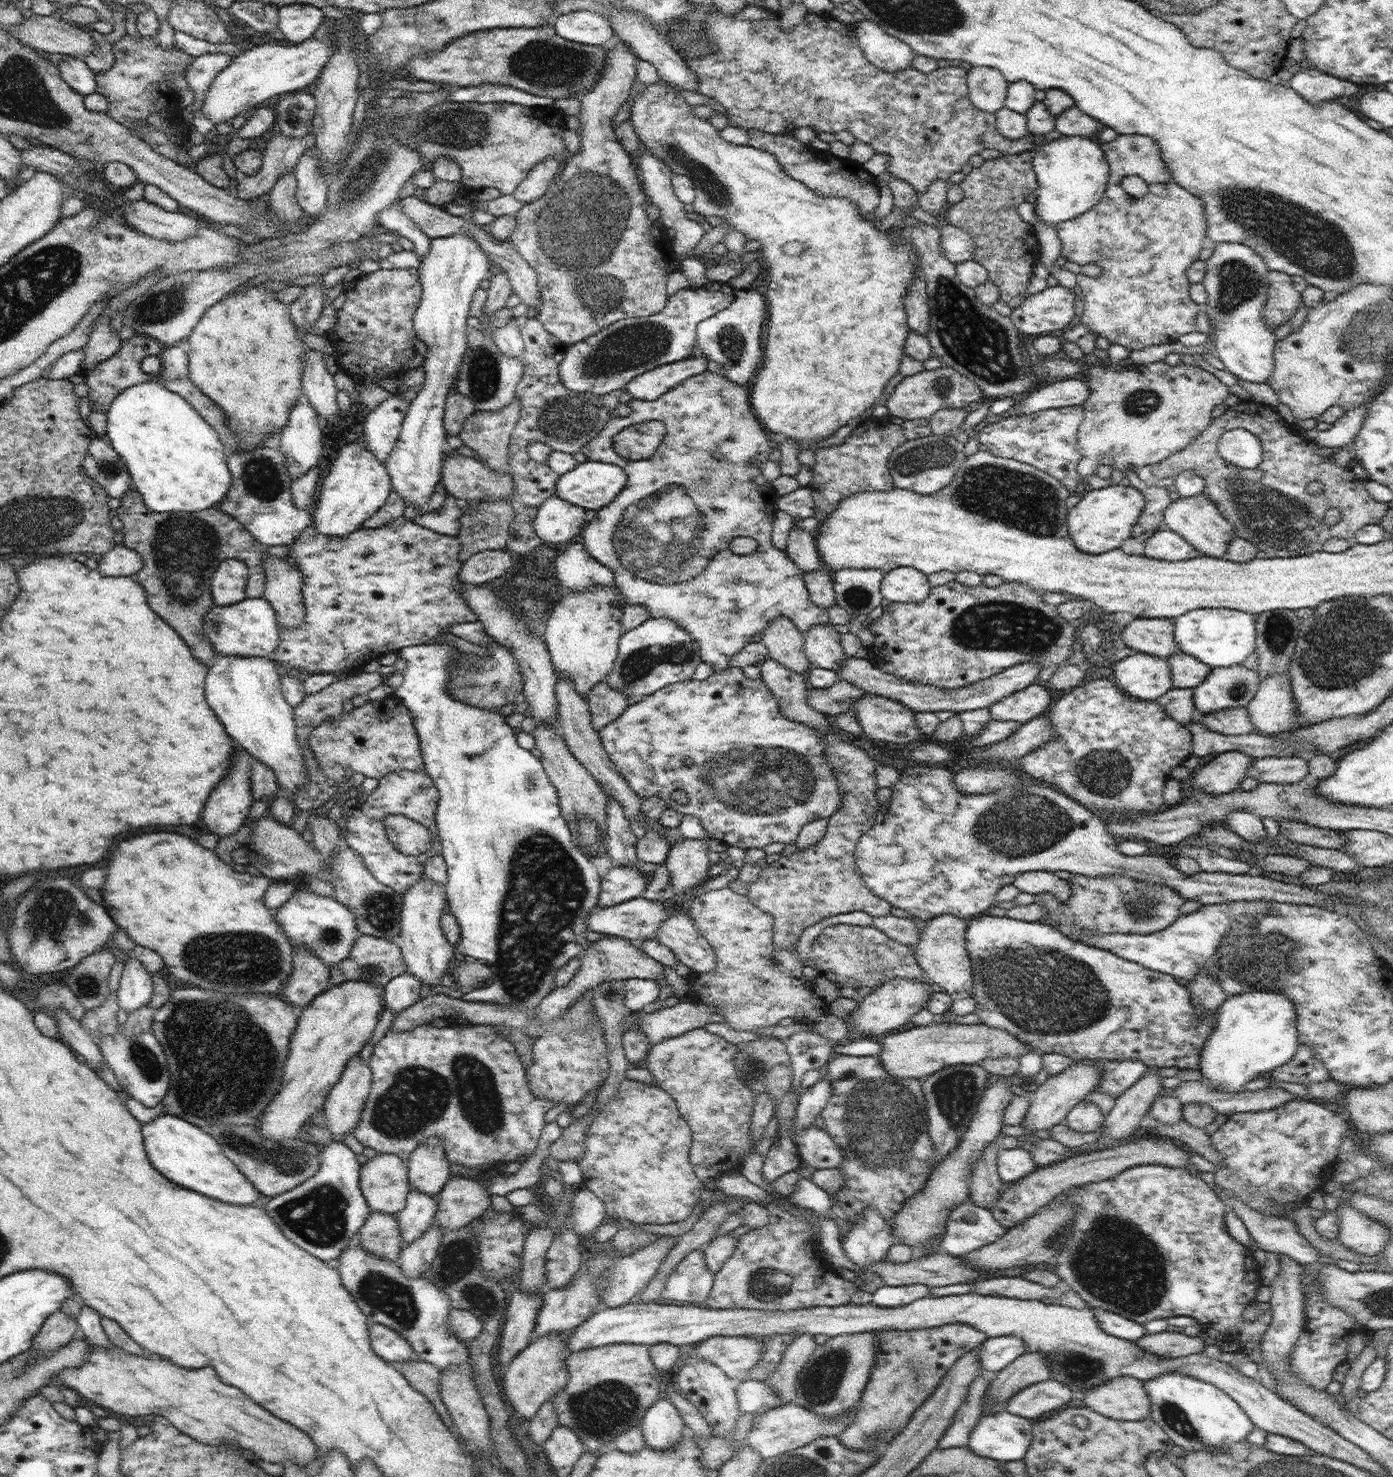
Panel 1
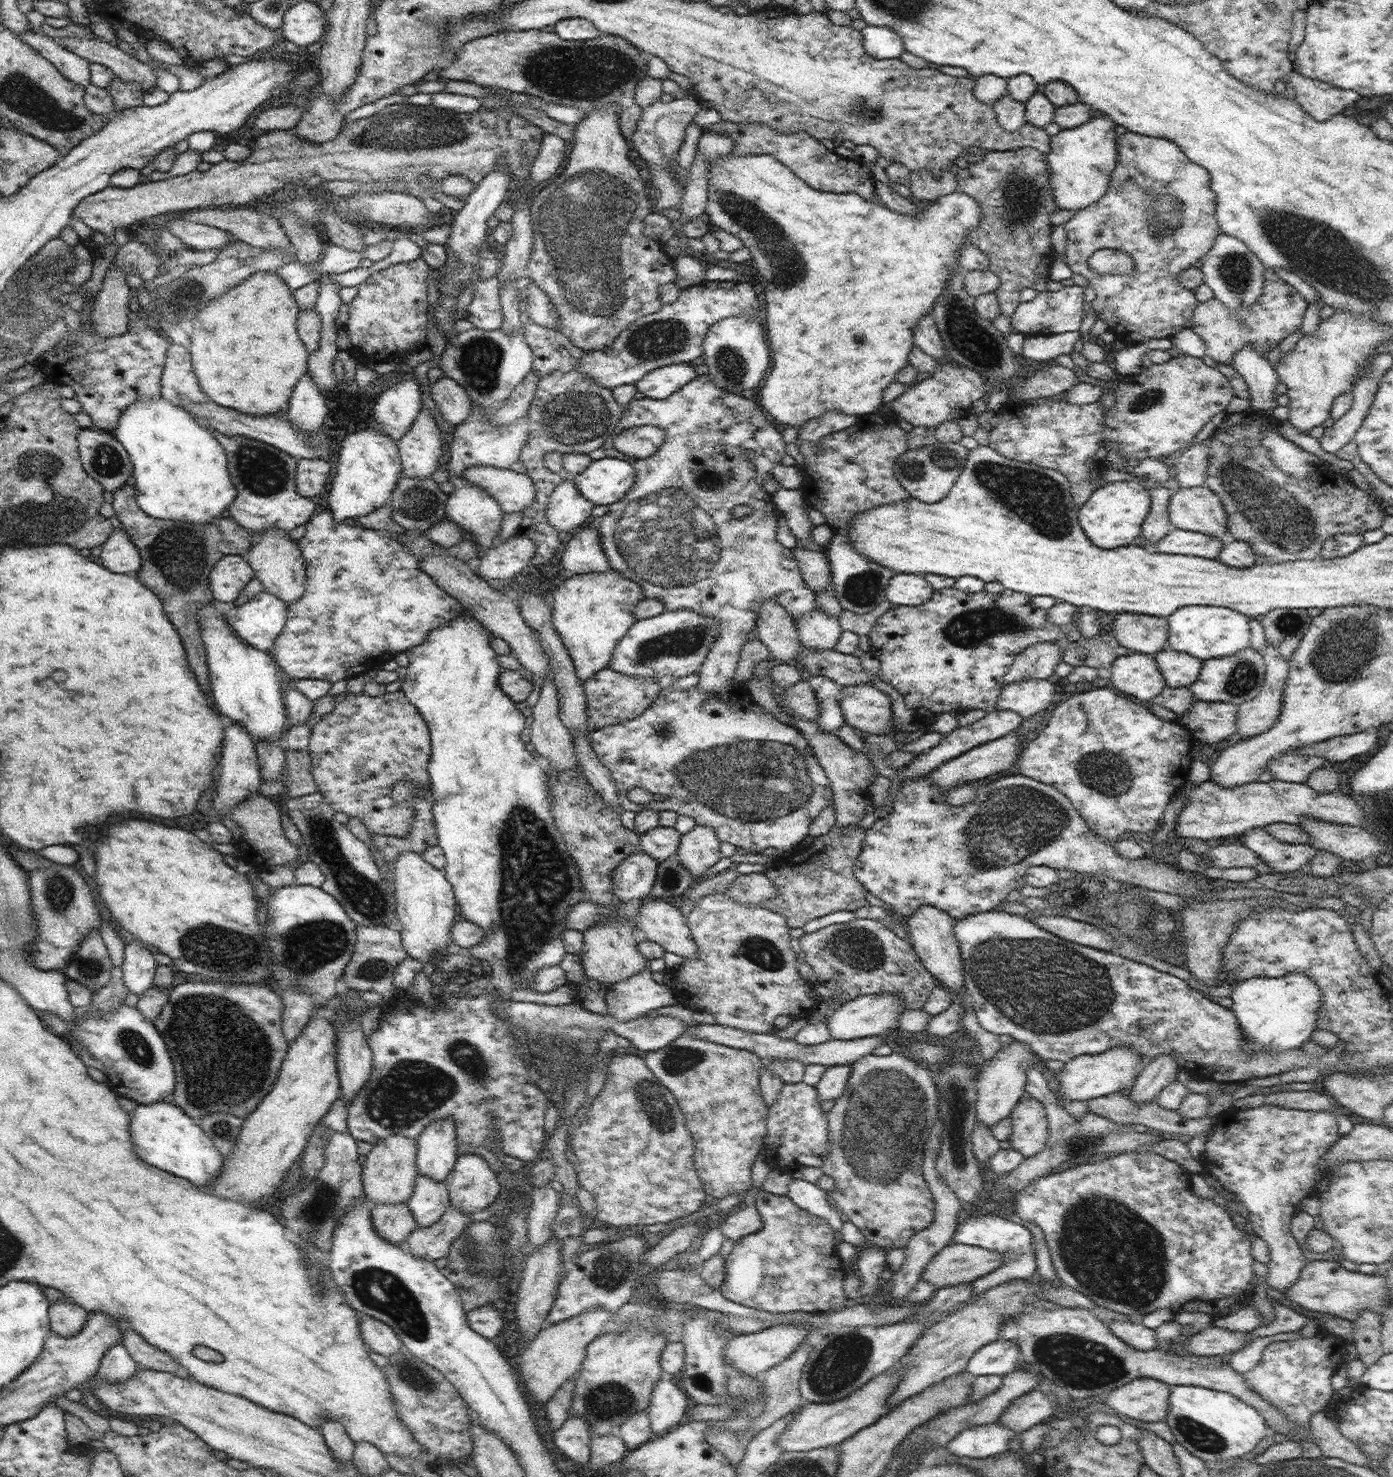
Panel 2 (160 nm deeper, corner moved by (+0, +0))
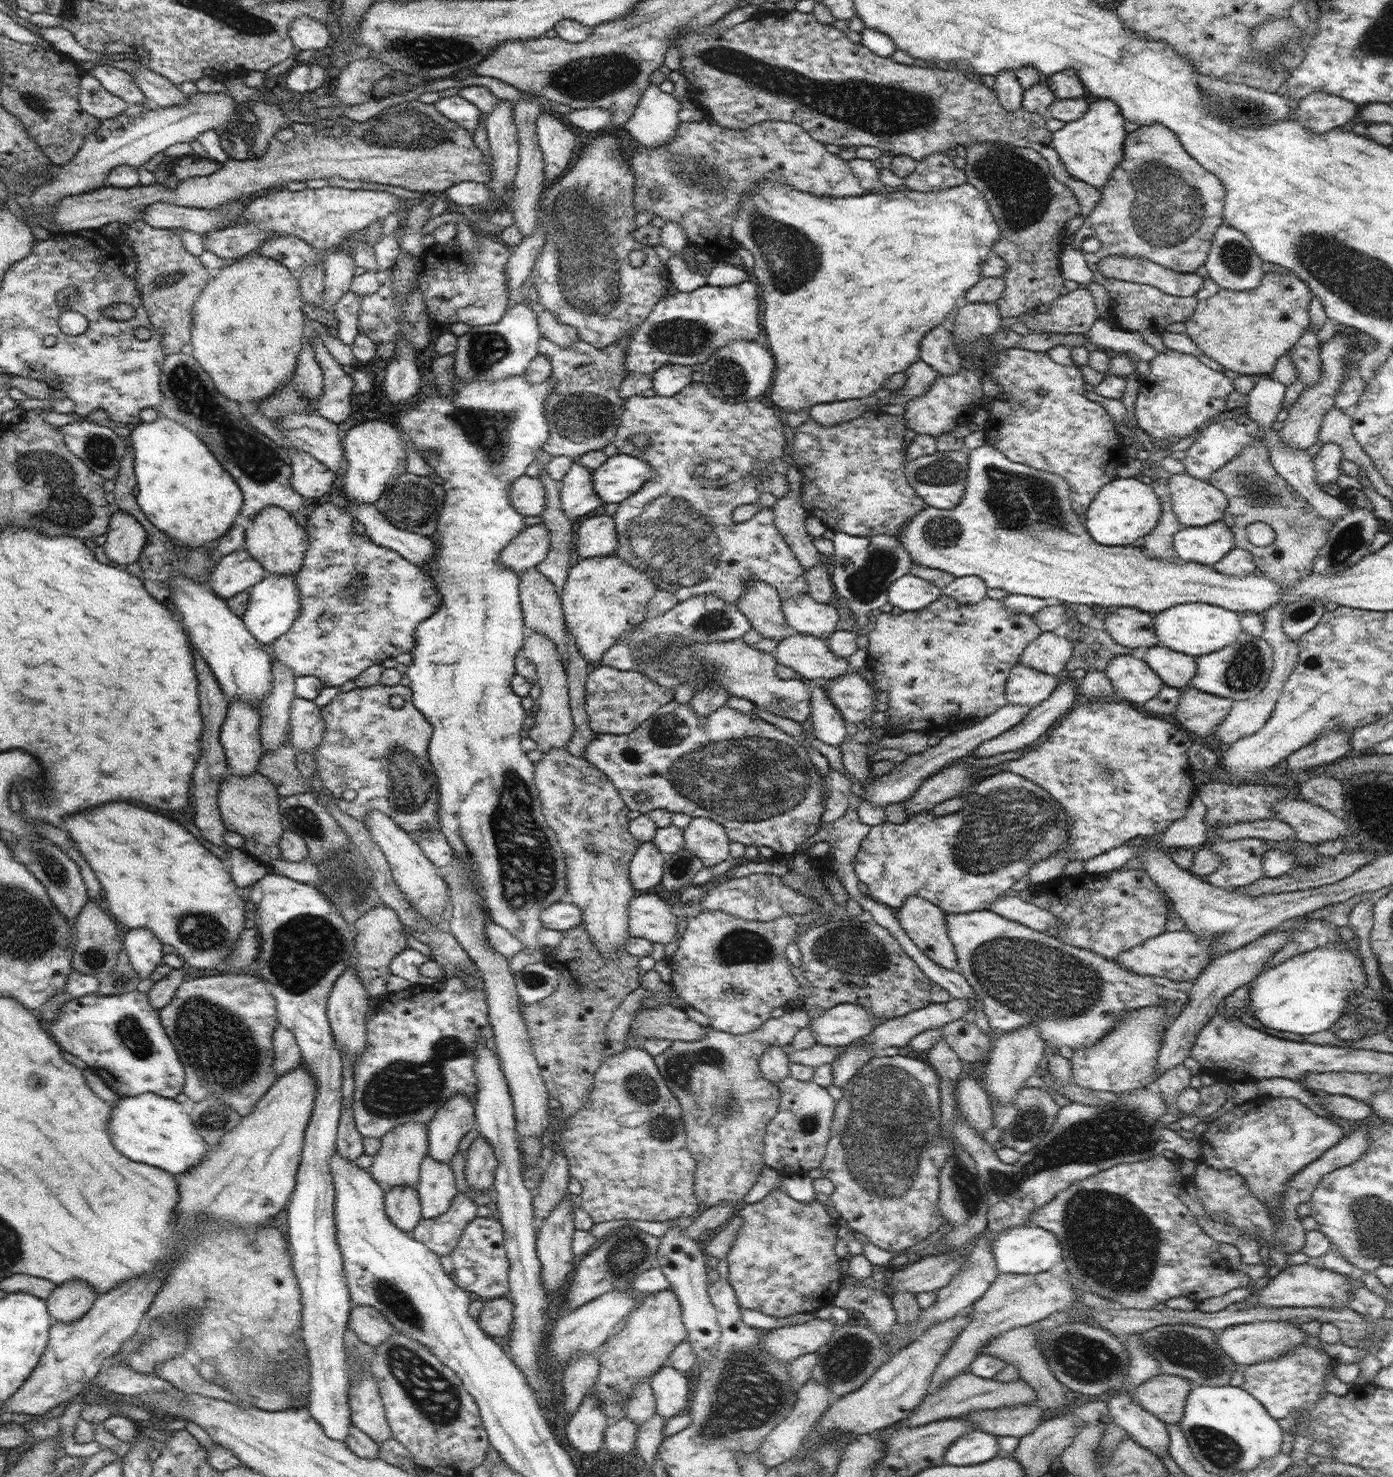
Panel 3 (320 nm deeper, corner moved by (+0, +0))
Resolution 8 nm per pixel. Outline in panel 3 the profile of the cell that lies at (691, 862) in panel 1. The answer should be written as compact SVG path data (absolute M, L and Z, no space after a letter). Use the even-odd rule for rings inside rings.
M692 817L683 830L685 848L707 866L720 864L730 854L731 840L726 829L711 818Z

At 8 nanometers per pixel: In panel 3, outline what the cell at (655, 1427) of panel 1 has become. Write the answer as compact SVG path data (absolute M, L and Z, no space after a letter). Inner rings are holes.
M667 1364L652 1376L650 1382L656 1402L656 1414L668 1420L688 1409L688 1380Z

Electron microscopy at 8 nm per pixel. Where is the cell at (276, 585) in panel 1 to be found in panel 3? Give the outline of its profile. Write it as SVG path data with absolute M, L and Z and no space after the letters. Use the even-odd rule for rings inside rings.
M270 505L263 508L252 520L251 527L245 532L246 551L254 560L262 563L267 576L288 575L294 577L303 565L308 551L309 536L285 508Z

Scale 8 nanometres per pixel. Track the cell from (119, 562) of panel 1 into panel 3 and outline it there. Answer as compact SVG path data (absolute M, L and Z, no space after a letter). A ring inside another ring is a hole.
M118 509L111 513L104 549L106 557L118 564L138 562L147 541L146 530L131 514Z

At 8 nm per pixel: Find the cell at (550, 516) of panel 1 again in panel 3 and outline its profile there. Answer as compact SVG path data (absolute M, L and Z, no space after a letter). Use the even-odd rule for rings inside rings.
M574 460L572 467L559 482L562 510L567 517L577 519L600 508L603 501L592 486L593 470L580 466Z

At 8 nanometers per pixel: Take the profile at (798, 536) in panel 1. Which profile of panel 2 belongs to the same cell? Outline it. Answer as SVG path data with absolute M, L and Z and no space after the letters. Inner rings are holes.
M780 487L773 495L773 501L778 512L786 519L792 534L798 539L796 548L804 548L804 550L818 549L810 535L813 526L801 490Z

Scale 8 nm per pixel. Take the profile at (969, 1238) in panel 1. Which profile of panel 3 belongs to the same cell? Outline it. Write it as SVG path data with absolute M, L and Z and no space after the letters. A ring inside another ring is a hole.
M1032 1225L1003 1230L992 1241L992 1252L1000 1273L1038 1274L1063 1261L1056 1233Z

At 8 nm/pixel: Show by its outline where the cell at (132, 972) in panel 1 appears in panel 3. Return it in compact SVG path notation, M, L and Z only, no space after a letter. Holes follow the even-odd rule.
M146 928L123 930L122 938L128 962L136 970L136 975L140 975L141 980L149 978L156 966L163 963L163 944L152 934L152 930Z

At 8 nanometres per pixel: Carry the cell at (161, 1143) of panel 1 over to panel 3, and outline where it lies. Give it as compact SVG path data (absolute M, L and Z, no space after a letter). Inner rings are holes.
M137 1094L118 1100L108 1122L112 1144L130 1160L146 1162L174 1176L188 1172L196 1166L208 1150L202 1135L196 1130L182 1103L159 1094Z

